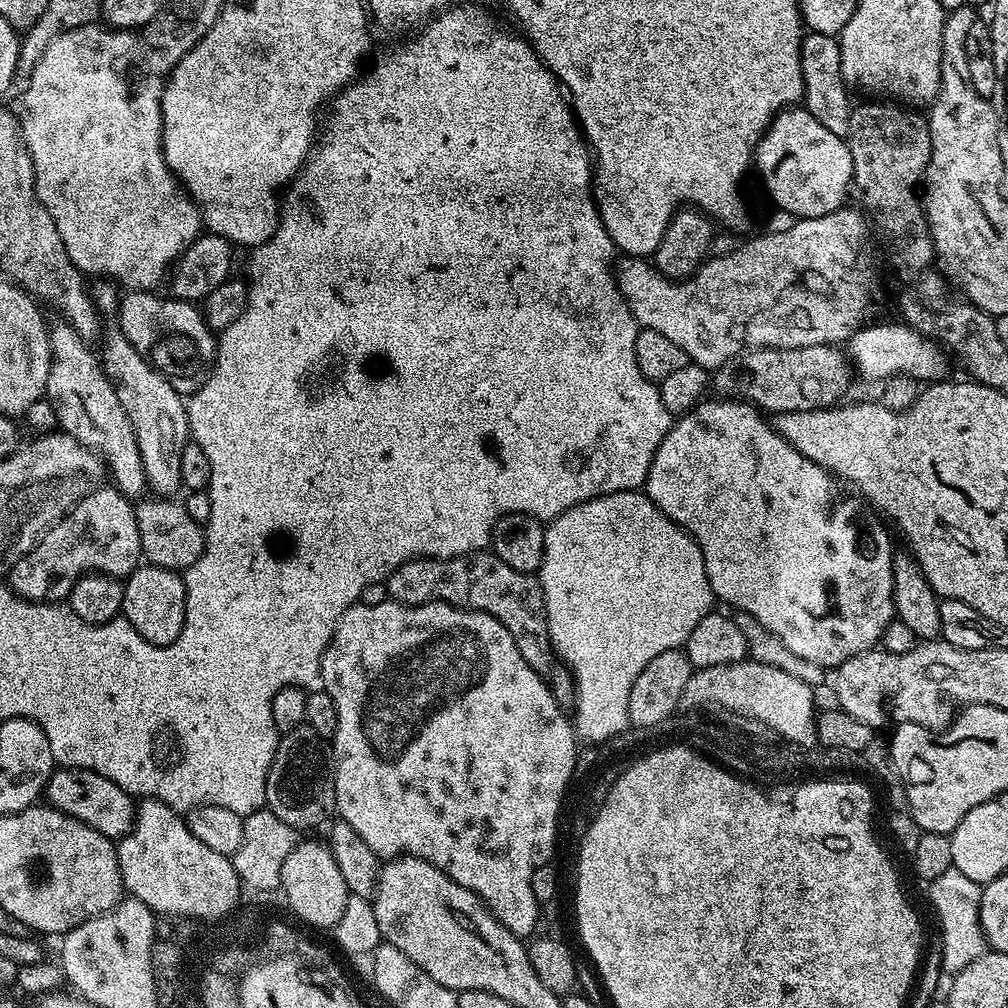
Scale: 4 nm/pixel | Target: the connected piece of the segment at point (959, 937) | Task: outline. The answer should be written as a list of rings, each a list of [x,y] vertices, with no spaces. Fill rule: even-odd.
[[[957,868],[946,870],[938,878],[934,878],[928,885],[928,896],[932,899],[932,908],[940,919],[941,962],[943,971],[948,974],[960,972],[974,958],[978,958],[986,951],[984,931],[980,925],[980,893],[981,885],[974,883],[966,874],[962,874]]]

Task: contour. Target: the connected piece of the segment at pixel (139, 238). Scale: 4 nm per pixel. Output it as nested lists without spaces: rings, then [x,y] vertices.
[[[95,22],[78,26],[76,29],[68,29],[65,32],[57,34],[53,41],[42,53],[42,58],[38,58],[36,63],[31,65],[32,73],[28,76],[28,85],[24,88],[24,97],[20,100],[20,108],[18,107],[18,119],[20,121],[20,134],[24,137],[24,144],[28,147],[28,153],[32,159],[32,169],[34,170],[34,178],[36,179],[36,197],[46,206],[46,210],[50,214],[50,218],[54,218],[54,226],[58,226],[58,234],[62,238],[62,246],[66,250],[66,254],[70,258],[70,262],[74,262],[74,266],[83,272],[85,277],[92,278],[92,276],[100,276],[96,278],[107,278],[109,281],[115,282],[121,289],[131,290],[133,292],[147,292],[149,290],[159,289],[159,284],[165,283],[166,277],[169,275],[170,269],[175,265],[176,261],[180,259],[184,252],[184,247],[190,242],[194,242],[197,236],[202,232],[202,217],[200,215],[200,205],[184,191],[183,184],[177,180],[171,170],[168,169],[168,164],[164,160],[164,143],[162,142],[162,130],[164,123],[162,122],[162,102],[160,101],[161,89],[157,88],[136,88],[132,92],[132,84],[128,81],[128,63],[132,60],[132,47],[136,48],[138,40],[136,40],[131,31],[121,30],[118,28],[110,28],[103,23]]]

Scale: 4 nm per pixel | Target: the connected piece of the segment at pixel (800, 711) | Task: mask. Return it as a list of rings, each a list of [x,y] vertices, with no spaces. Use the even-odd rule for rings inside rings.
[[[745,658],[736,664],[695,669],[690,682],[686,682],[686,690],[682,690],[680,708],[686,710],[695,704],[725,708],[764,723],[773,731],[791,736],[792,739],[811,741],[818,715],[812,690],[813,685],[786,674],[786,670],[762,666],[762,662]]]

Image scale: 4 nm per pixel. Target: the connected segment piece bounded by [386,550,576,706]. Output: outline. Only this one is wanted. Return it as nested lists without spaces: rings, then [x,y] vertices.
[[[485,550],[471,552],[469,556],[449,555],[443,560],[423,558],[408,560],[388,575],[386,583],[389,597],[398,604],[434,604],[439,602],[452,604],[455,608],[462,608],[470,612],[485,612],[498,618],[498,622],[502,622],[502,626],[506,626],[506,630],[510,630],[510,634],[514,638],[514,646],[518,646],[522,658],[526,658],[529,666],[548,681],[548,689],[552,691],[556,701],[562,706],[571,705],[575,701],[576,682],[572,679],[571,672],[564,667],[552,650],[552,639],[548,633],[548,615],[544,609],[544,592],[535,575],[513,570],[511,566],[506,566],[506,562],[502,562],[502,558],[495,556],[491,550]]]

